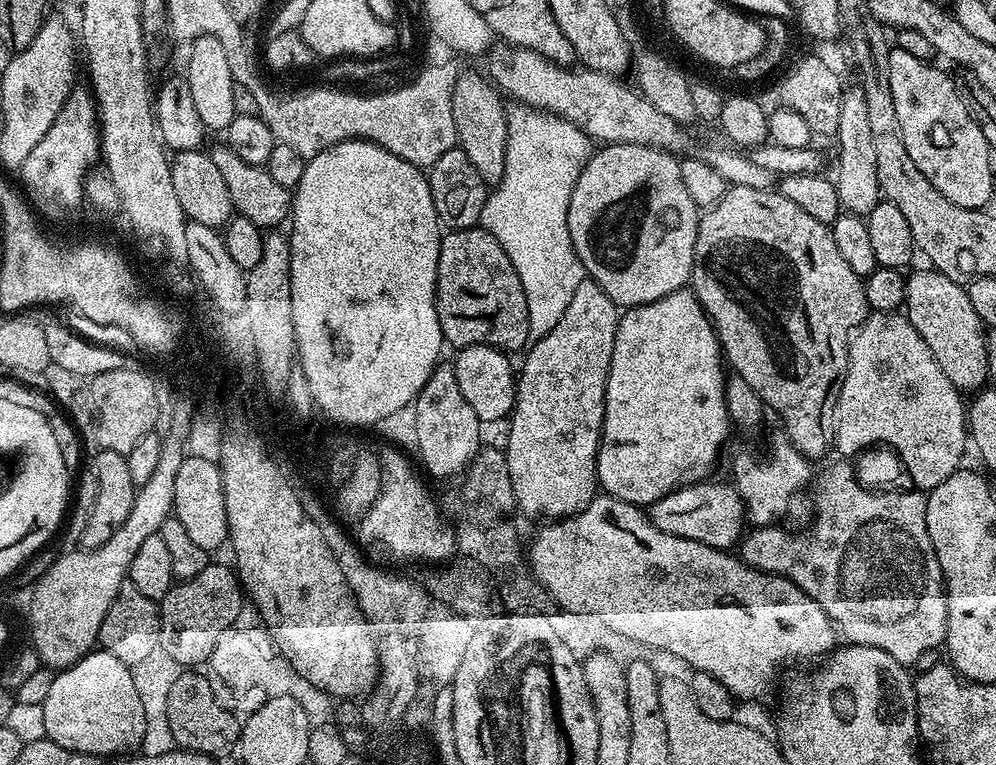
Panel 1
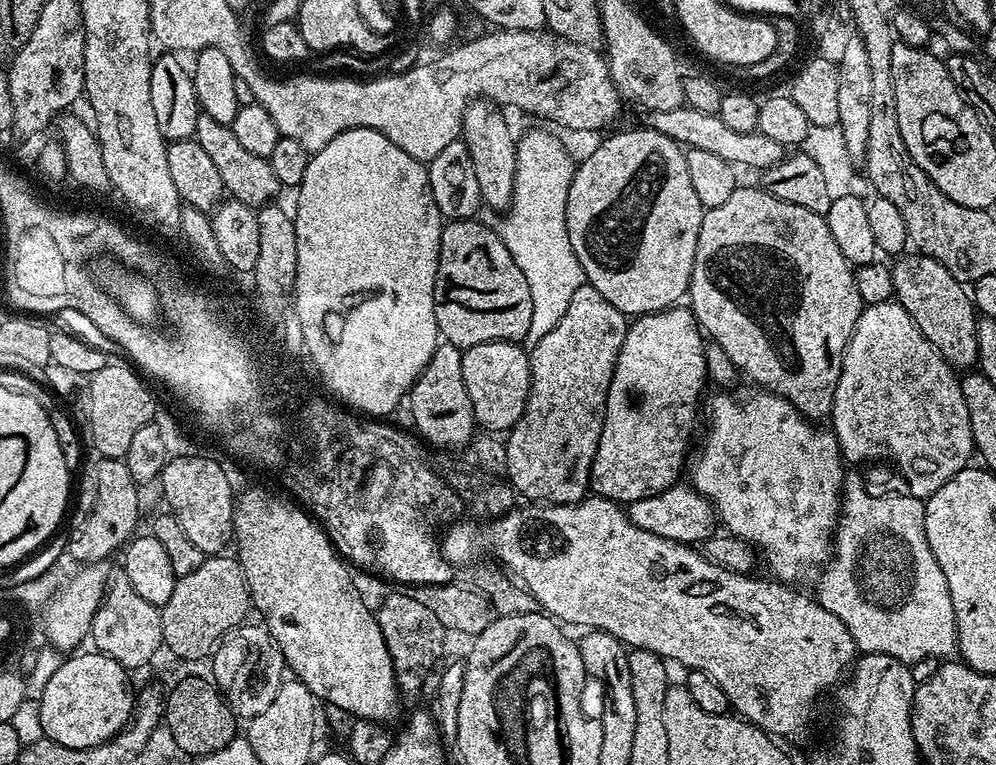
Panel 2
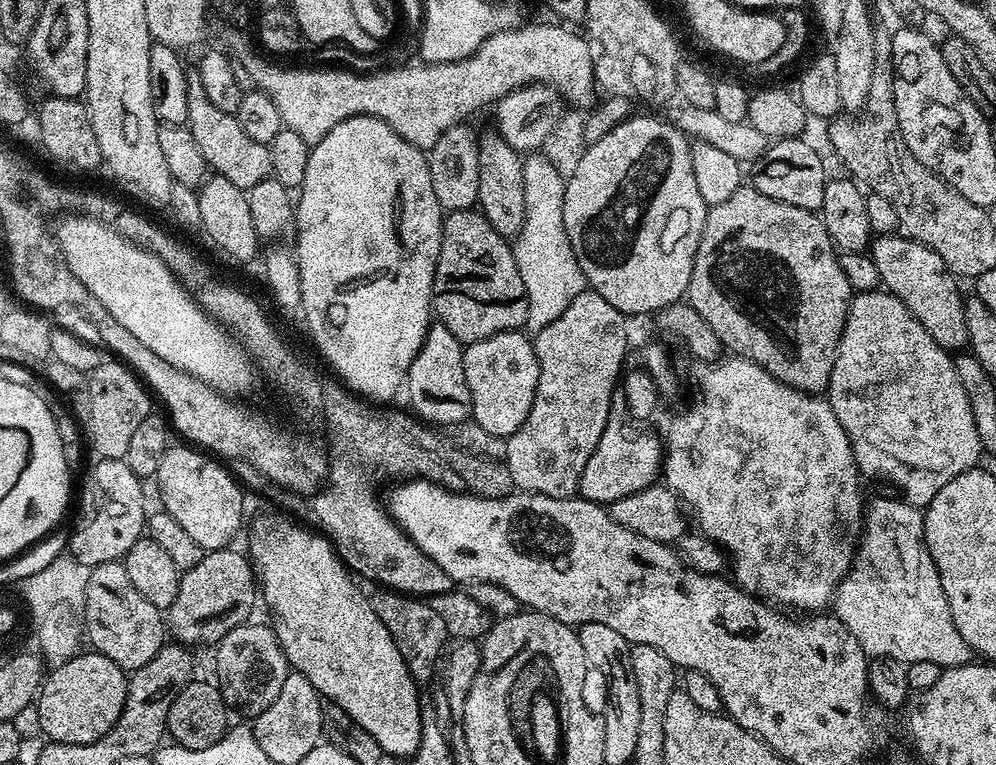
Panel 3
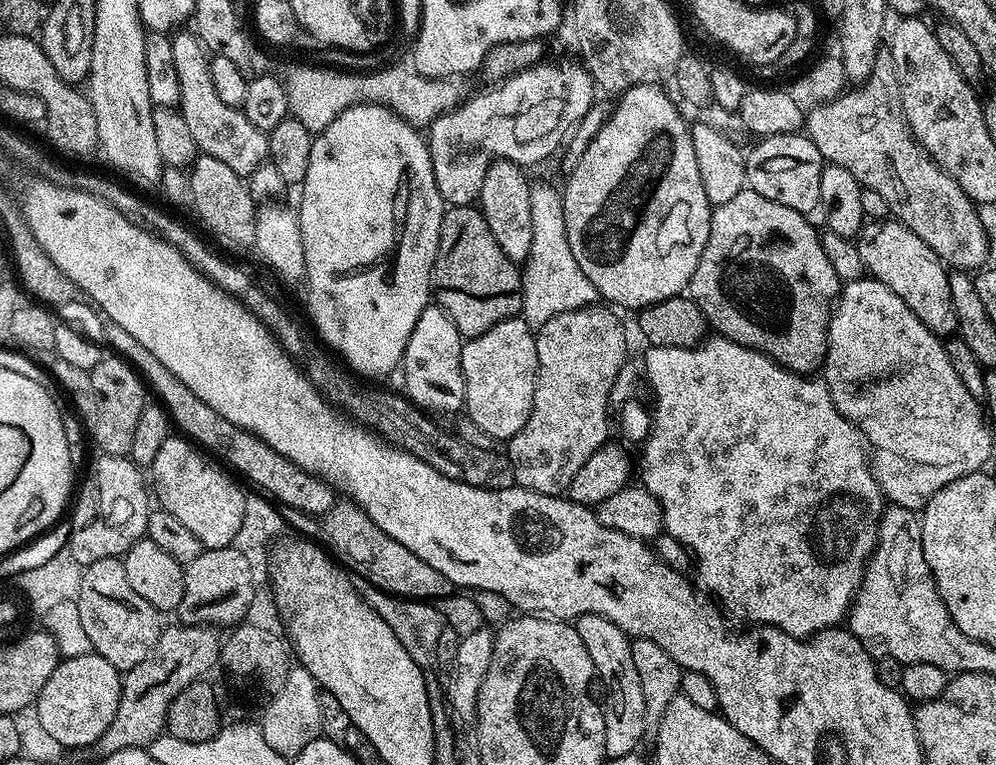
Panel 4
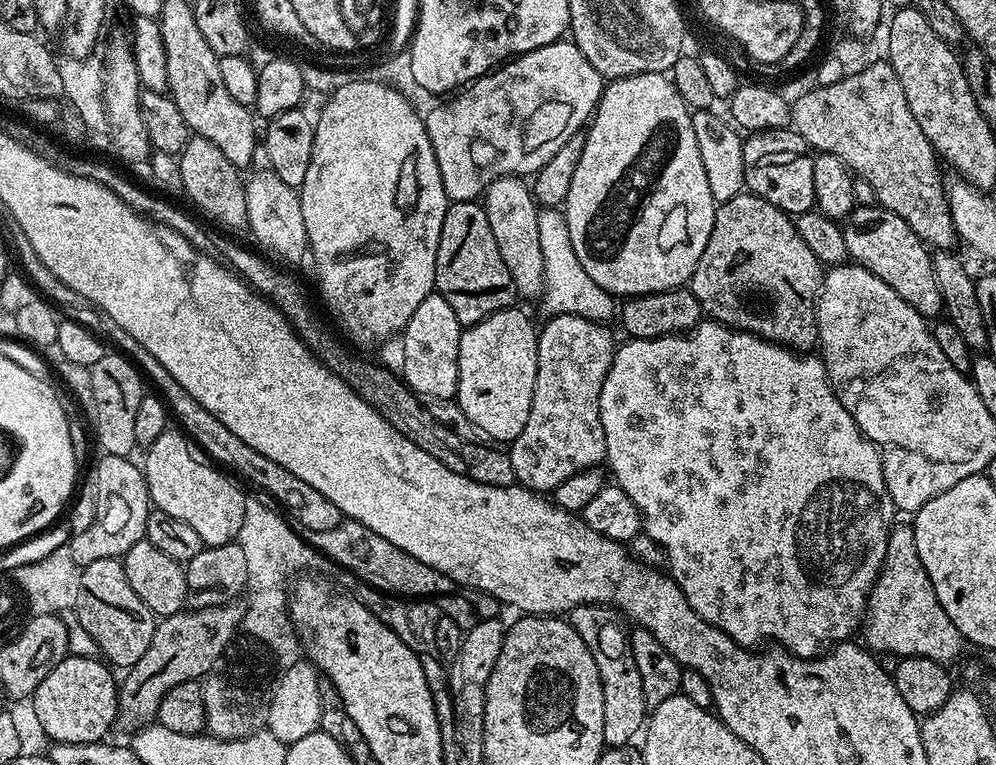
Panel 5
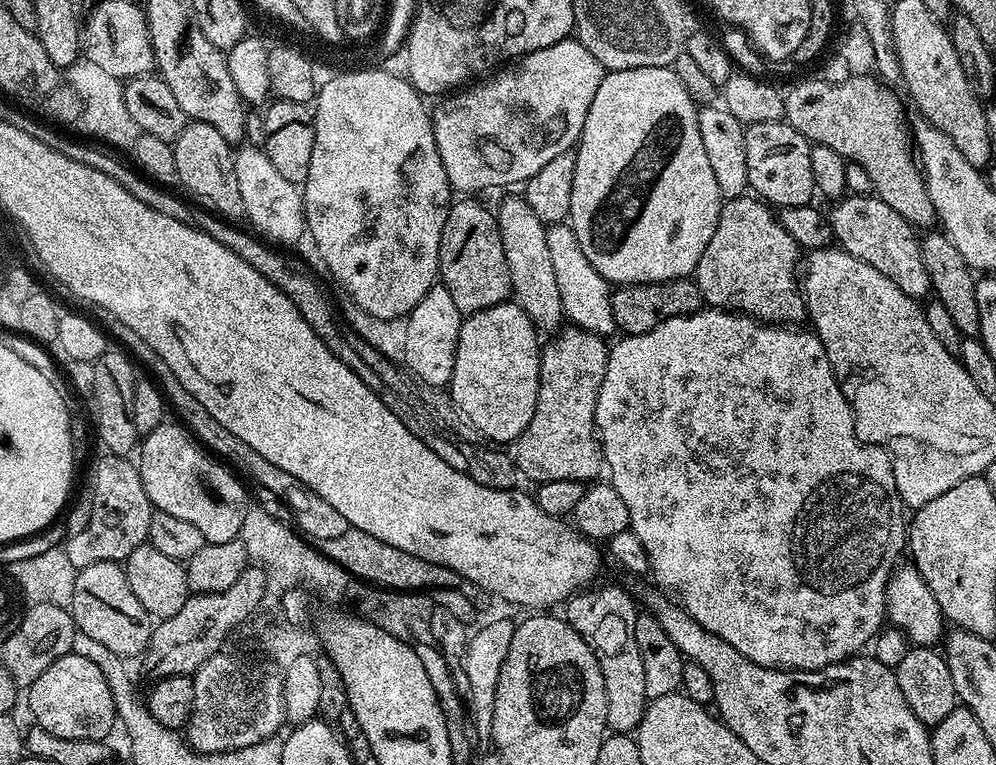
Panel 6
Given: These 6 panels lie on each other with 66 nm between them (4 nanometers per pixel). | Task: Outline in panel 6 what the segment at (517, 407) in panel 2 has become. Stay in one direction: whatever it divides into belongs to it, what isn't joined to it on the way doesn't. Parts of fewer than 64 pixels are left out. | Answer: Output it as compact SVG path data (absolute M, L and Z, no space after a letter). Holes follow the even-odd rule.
M515 302L495 304L486 310L478 310L463 317L454 354L454 374L450 393L477 426L483 439L493 445L508 446L519 440L526 426L530 426L530 418L534 418L538 402L542 351L541 341L536 341L536 336L538 337L536 325Z

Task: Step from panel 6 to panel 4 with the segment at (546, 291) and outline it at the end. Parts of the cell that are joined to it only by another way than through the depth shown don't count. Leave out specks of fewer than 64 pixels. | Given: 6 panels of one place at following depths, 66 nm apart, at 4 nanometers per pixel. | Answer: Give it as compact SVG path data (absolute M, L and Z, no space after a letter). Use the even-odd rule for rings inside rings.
M495 159L486 170L486 178L482 178L482 190L478 207L486 218L486 226L490 226L490 234L494 234L494 242L502 246L502 254L506 258L523 262L530 254L530 242L534 240L534 224L530 222L530 194L533 185L528 184L521 165L515 160Z

